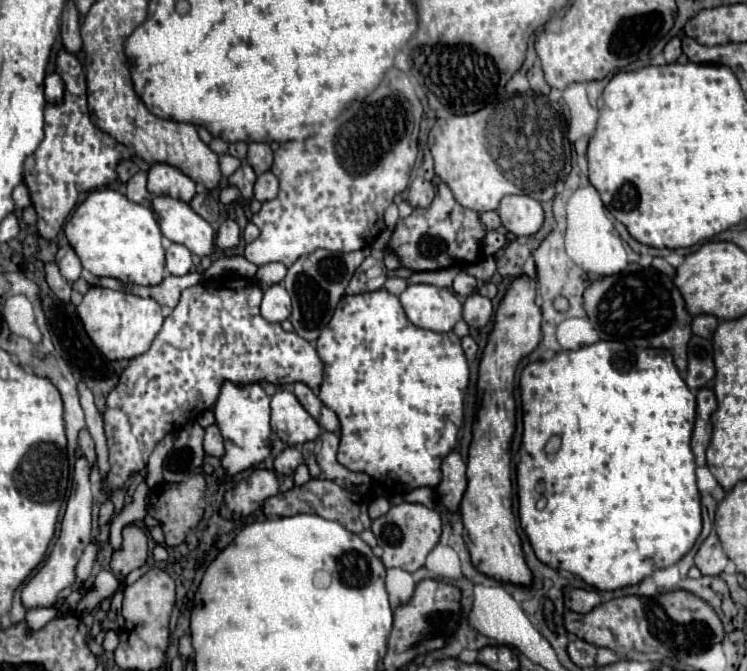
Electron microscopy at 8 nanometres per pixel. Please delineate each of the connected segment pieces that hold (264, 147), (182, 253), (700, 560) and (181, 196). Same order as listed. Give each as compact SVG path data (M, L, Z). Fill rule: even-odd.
M249 143L247 163L253 167L253 171L257 175L269 171L271 163L273 163L273 151L271 151L271 147L267 143Z
M173 243L167 249L167 271L171 275L187 275L191 271L191 251L185 245Z
M709 535L695 555L695 565L703 575L719 575L727 567L727 555L717 539L717 535Z
M167 163L151 165L147 171L147 189L151 195L169 195L183 203L189 203L195 195L195 183Z

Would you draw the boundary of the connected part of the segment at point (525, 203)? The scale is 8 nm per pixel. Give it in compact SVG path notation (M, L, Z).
M529 195L503 197L499 205L499 217L503 227L517 237L535 235L545 221L541 203Z

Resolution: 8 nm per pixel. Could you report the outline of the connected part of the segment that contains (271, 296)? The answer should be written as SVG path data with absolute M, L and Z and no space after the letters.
M281 283L271 285L269 289L263 291L261 315L269 323L281 323L281 321L289 319L289 315L291 315L291 297L289 297L289 293L285 293L285 287Z

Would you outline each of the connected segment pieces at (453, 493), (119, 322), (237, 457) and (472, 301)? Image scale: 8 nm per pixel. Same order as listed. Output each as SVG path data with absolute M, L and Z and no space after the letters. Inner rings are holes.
M451 451L443 463L441 463L443 479L437 485L437 493L441 497L441 503L449 511L457 511L459 503L463 499L463 493L467 489L467 477L465 477L465 463L459 455L459 451Z
M93 287L83 295L83 301L77 305L77 315L83 321L83 327L95 347L111 361L143 355L163 325L161 305L157 305L157 301L153 301L151 297L143 299L125 291L103 287Z
M223 381L217 403L215 403L215 417L225 439L225 455L223 467L227 475L235 475L239 471L249 469L251 465L261 463L271 453L269 443L269 395L263 391L261 383L247 383L235 385L231 381Z
M473 293L467 297L467 301L463 305L463 319L467 321L469 327L473 327L473 329L485 327L491 321L491 315L493 315L491 299L487 299L479 293Z

